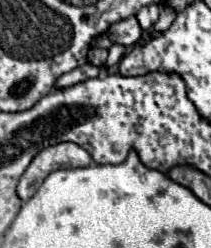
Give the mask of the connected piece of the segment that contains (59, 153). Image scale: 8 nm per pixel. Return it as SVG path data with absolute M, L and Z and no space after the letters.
M67 141L67 143L45 147L33 157L23 177L19 179L17 195L25 203L39 189L39 185L51 171L65 169L65 167L89 167L89 165L91 165L89 153L75 143Z

